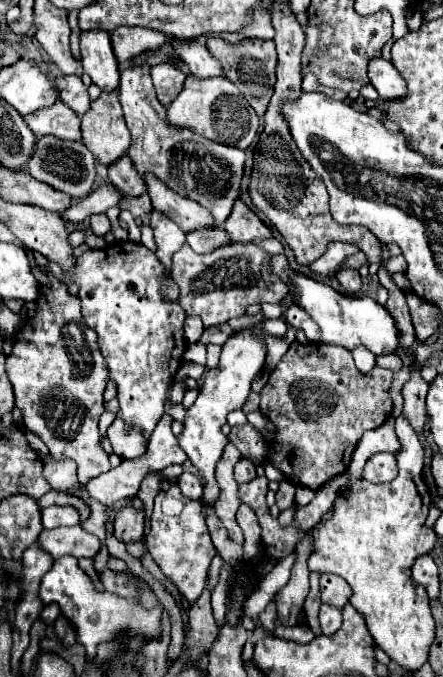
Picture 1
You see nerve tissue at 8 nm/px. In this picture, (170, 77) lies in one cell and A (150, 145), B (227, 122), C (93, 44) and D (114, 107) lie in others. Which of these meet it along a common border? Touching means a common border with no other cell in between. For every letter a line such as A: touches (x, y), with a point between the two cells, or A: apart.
A: touches (155, 89)
B: touches (179, 92)
C: apart
D: apart

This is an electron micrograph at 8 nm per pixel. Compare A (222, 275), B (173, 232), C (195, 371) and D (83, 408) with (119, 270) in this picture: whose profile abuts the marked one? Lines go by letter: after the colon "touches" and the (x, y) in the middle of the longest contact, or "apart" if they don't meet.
A: touches (182, 308)
B: touches (160, 261)
C: touches (178, 370)
D: touches (95, 336)

